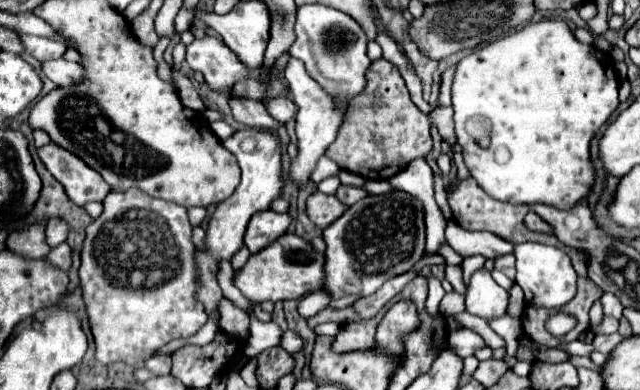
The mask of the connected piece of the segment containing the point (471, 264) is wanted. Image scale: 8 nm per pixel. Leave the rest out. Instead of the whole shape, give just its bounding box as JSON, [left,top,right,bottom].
[463,256,487,286]

